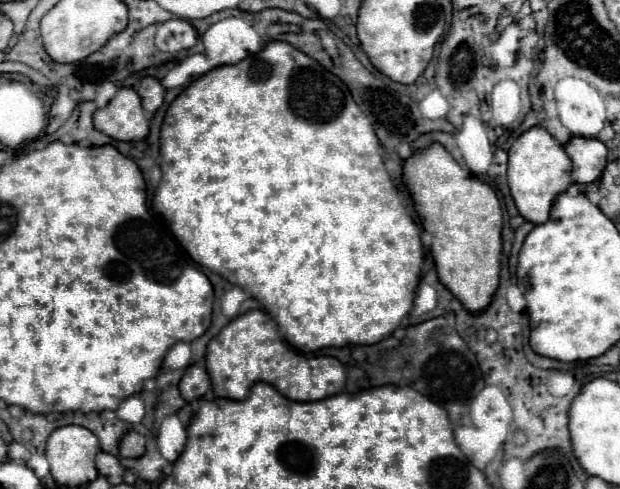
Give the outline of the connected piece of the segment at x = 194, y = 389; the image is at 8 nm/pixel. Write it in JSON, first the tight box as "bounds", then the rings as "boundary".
{"bounds":[179,364,211,402],"boundary":[[[191,364],[187,366],[185,370],[185,376],[181,378],[179,382],[179,390],[181,390],[181,396],[191,402],[195,398],[201,398],[211,386],[211,380],[207,376],[207,370],[203,366],[197,366],[197,364]]]}

